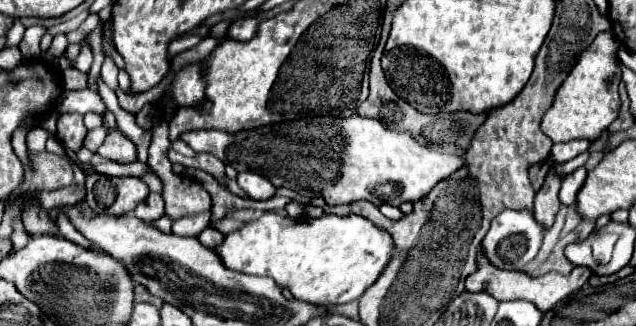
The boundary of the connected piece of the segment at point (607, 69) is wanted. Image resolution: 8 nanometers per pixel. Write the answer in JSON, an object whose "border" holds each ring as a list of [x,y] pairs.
{"border":[[[600,33],[592,41],[592,45],[582,53],[582,59],[574,65],[574,69],[566,77],[566,81],[556,93],[552,107],[546,111],[542,119],[542,131],[554,143],[568,143],[574,139],[596,141],[608,129],[608,125],[618,117],[620,59],[616,57],[616,51],[618,43],[614,41],[612,33]]]}

